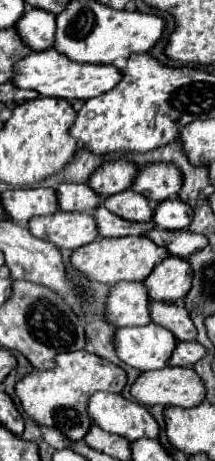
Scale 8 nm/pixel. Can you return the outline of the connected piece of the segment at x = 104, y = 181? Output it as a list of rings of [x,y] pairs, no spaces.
[[[126,159],[108,161],[100,165],[88,179],[88,185],[102,197],[116,195],[130,187],[130,177],[134,177],[136,169]]]

